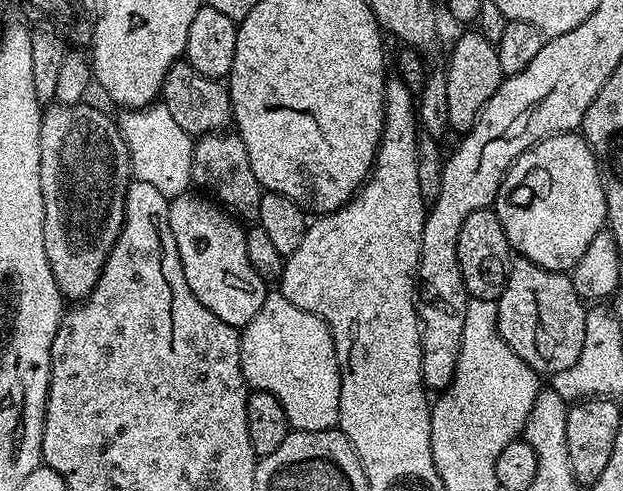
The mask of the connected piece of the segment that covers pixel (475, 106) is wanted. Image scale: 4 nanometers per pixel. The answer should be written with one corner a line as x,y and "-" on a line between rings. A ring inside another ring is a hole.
475,29
465,31
468,32
457,41
456,48
448,59
448,71
446,70
446,97
450,108
448,125
457,133
470,130
474,121
482,113
486,101
494,97
500,82
506,78
502,65
498,61
496,44
486,41
486,37
482,37

